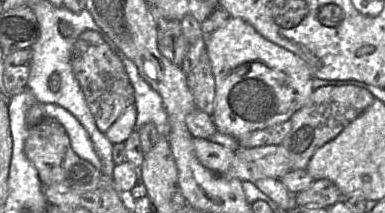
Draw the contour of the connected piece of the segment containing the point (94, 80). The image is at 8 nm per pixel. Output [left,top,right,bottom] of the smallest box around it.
[71,30,135,133]

